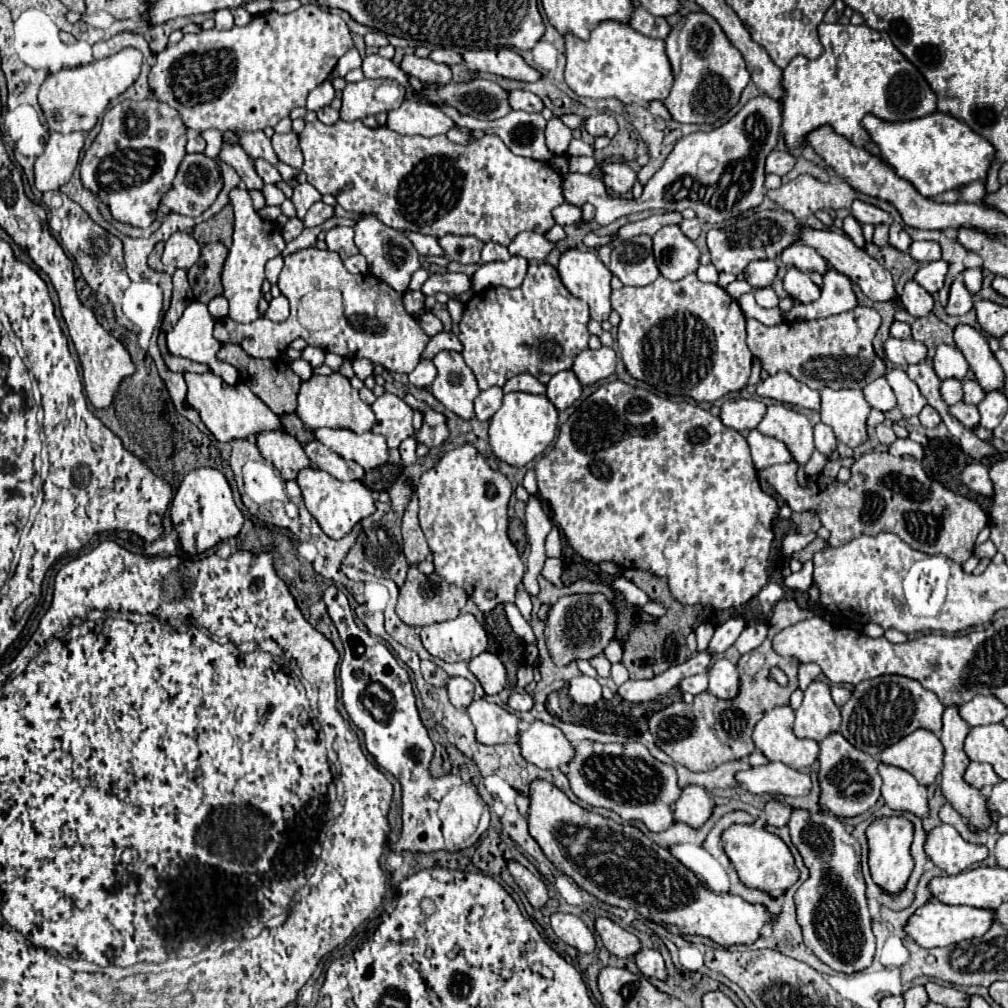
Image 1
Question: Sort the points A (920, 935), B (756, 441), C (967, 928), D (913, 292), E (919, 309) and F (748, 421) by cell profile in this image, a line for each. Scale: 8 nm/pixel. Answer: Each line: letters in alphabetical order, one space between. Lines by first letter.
A C
B
D E
F

